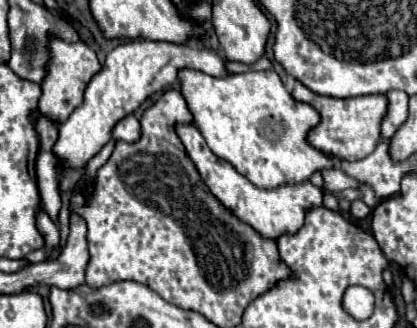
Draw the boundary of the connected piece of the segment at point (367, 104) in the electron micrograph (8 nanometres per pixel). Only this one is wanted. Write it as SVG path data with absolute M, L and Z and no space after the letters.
M296 82L294 90L292 90L292 96L298 102L310 104L320 114L320 122L306 136L306 140L312 148L324 152L330 158L354 162L354 160L366 158L378 146L378 142L380 142L380 124L382 124L382 118L386 114L386 106L388 106L384 96L374 94L374 96L356 96L356 98L340 100L340 98L314 94L302 82Z

